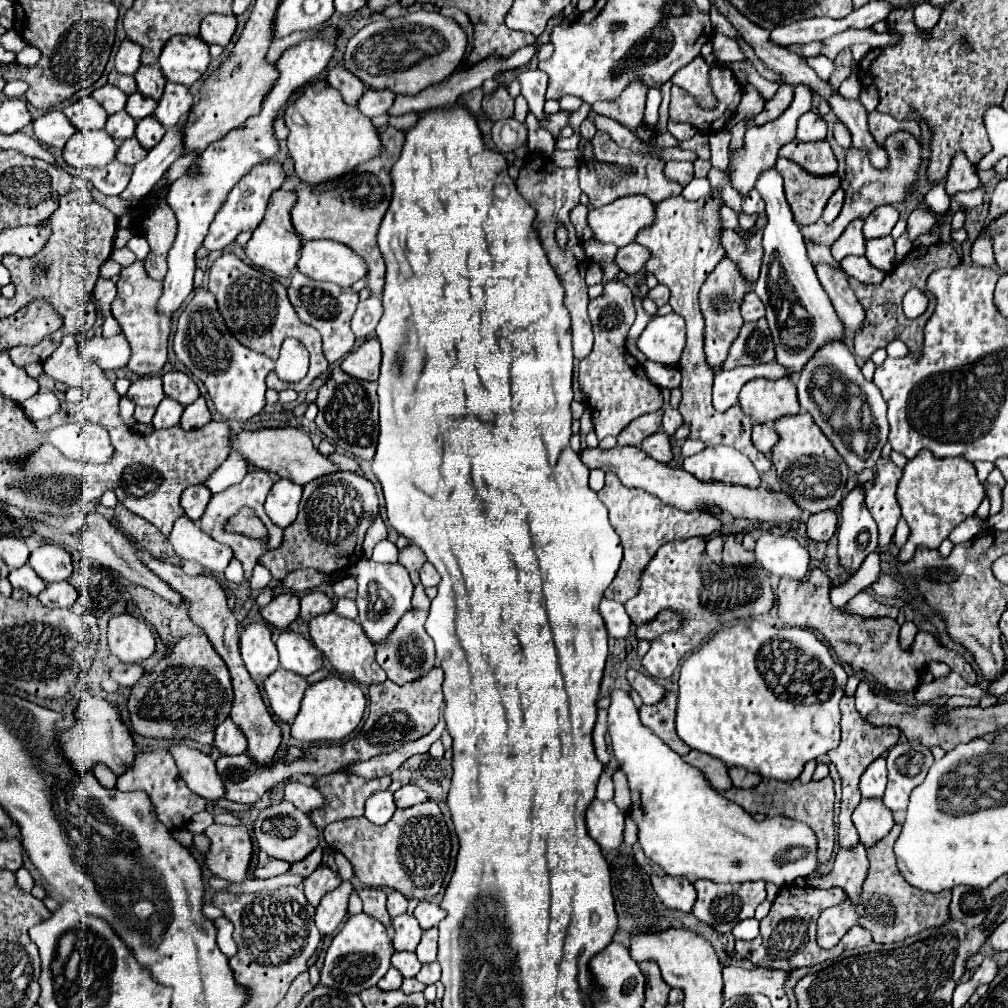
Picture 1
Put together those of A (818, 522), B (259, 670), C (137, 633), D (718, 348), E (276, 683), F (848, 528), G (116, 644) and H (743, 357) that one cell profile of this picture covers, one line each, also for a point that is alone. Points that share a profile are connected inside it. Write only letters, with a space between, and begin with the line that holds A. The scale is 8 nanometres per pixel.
A
B
C G
D
E
F
H

